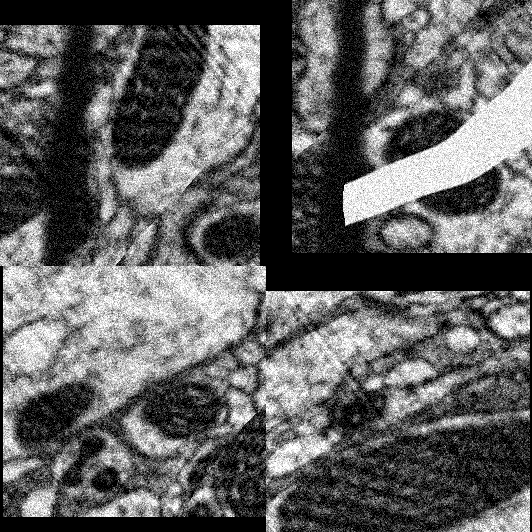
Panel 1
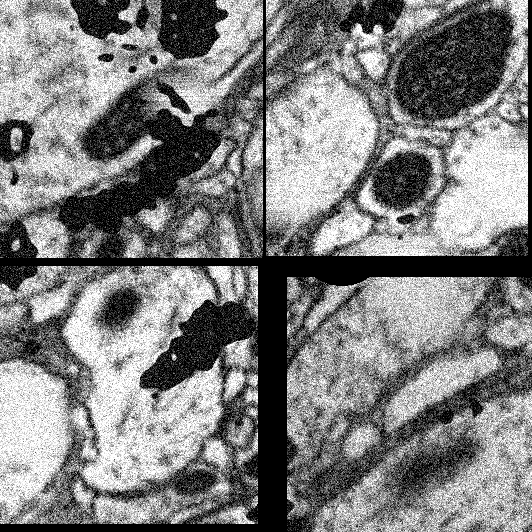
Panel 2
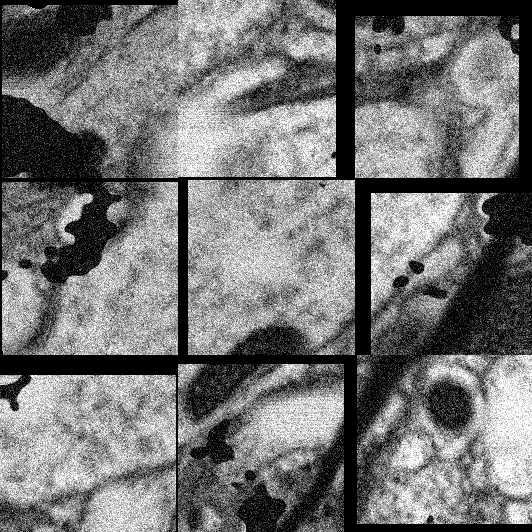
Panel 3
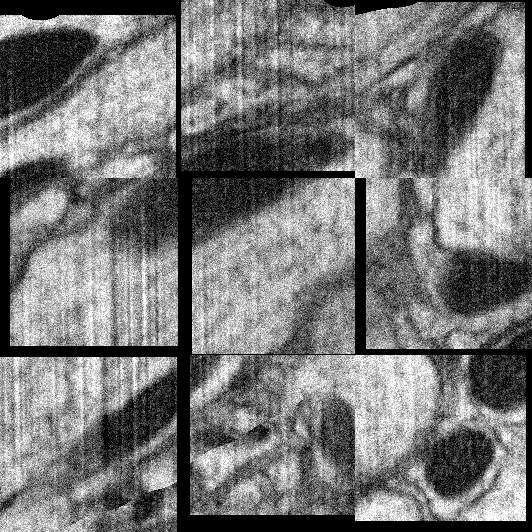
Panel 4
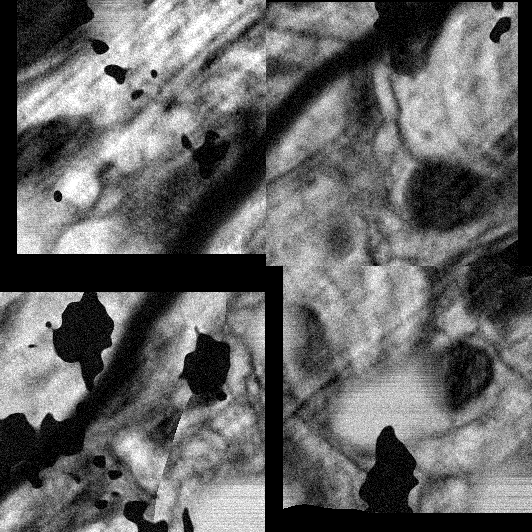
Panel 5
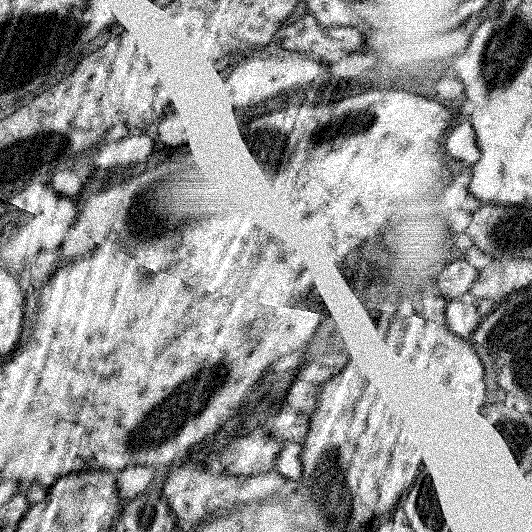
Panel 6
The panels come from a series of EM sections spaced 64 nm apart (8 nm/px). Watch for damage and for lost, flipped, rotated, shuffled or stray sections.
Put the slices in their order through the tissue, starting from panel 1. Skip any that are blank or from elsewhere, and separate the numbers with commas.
1, 5, 4, 6, 2, 3

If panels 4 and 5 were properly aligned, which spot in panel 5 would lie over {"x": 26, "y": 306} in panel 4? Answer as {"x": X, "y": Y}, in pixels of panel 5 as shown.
{"x": 37, "y": 325}

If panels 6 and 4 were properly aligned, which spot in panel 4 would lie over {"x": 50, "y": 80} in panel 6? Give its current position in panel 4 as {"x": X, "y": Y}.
{"x": 56, "y": 99}

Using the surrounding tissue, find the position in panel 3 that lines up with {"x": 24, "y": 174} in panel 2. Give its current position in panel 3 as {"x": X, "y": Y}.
{"x": 124, "y": 441}

